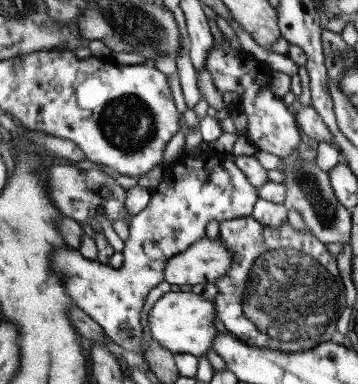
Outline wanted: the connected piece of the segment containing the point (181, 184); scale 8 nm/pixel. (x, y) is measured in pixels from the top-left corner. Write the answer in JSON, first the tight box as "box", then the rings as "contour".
{"box":[53,147,260,356],"contour":[[[207,147],[206,150],[199,151],[197,154],[184,154],[184,156],[177,160],[175,165],[171,170],[171,177],[167,181],[161,182],[154,191],[151,191],[151,198],[147,206],[141,210],[137,215],[135,215],[130,224],[130,238],[125,242],[125,246],[122,250],[124,256],[124,264],[116,269],[115,271],[110,270],[109,267],[103,265],[98,260],[93,261],[88,257],[85,257],[78,249],[75,248],[61,248],[54,253],[53,259],[53,270],[60,275],[61,281],[63,282],[66,292],[74,299],[74,303],[79,306],[85,313],[88,313],[99,325],[103,326],[106,334],[121,347],[126,350],[134,351],[135,353],[140,353],[145,356],[146,347],[141,348],[141,343],[143,343],[143,325],[141,325],[141,307],[145,307],[145,301],[147,301],[147,295],[149,291],[155,289],[155,285],[163,283],[166,281],[165,269],[169,264],[169,261],[176,254],[183,253],[187,248],[190,248],[193,243],[203,239],[207,235],[207,223],[209,221],[216,220],[221,223],[225,220],[237,219],[238,217],[253,216],[254,209],[256,208],[256,203],[259,201],[260,194],[258,189],[249,181],[248,175],[235,163],[233,153],[227,151],[217,151],[213,147]]]}

